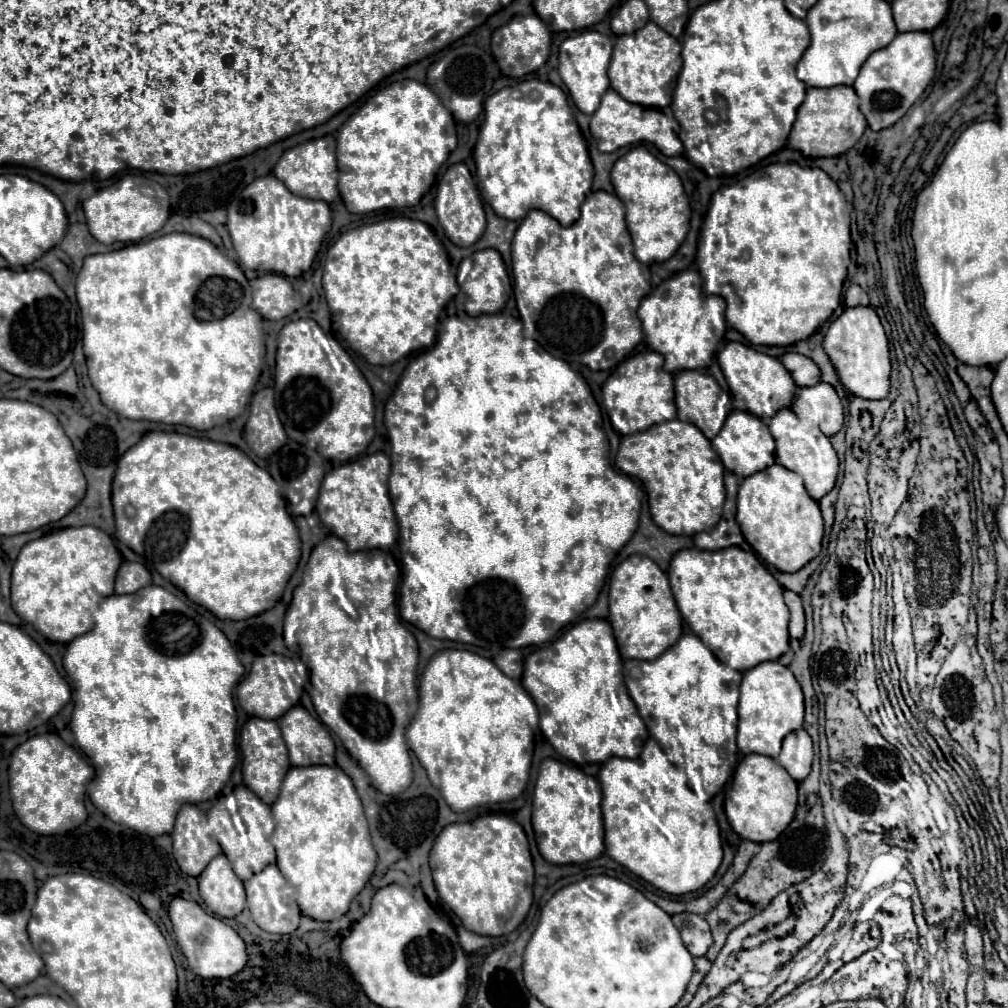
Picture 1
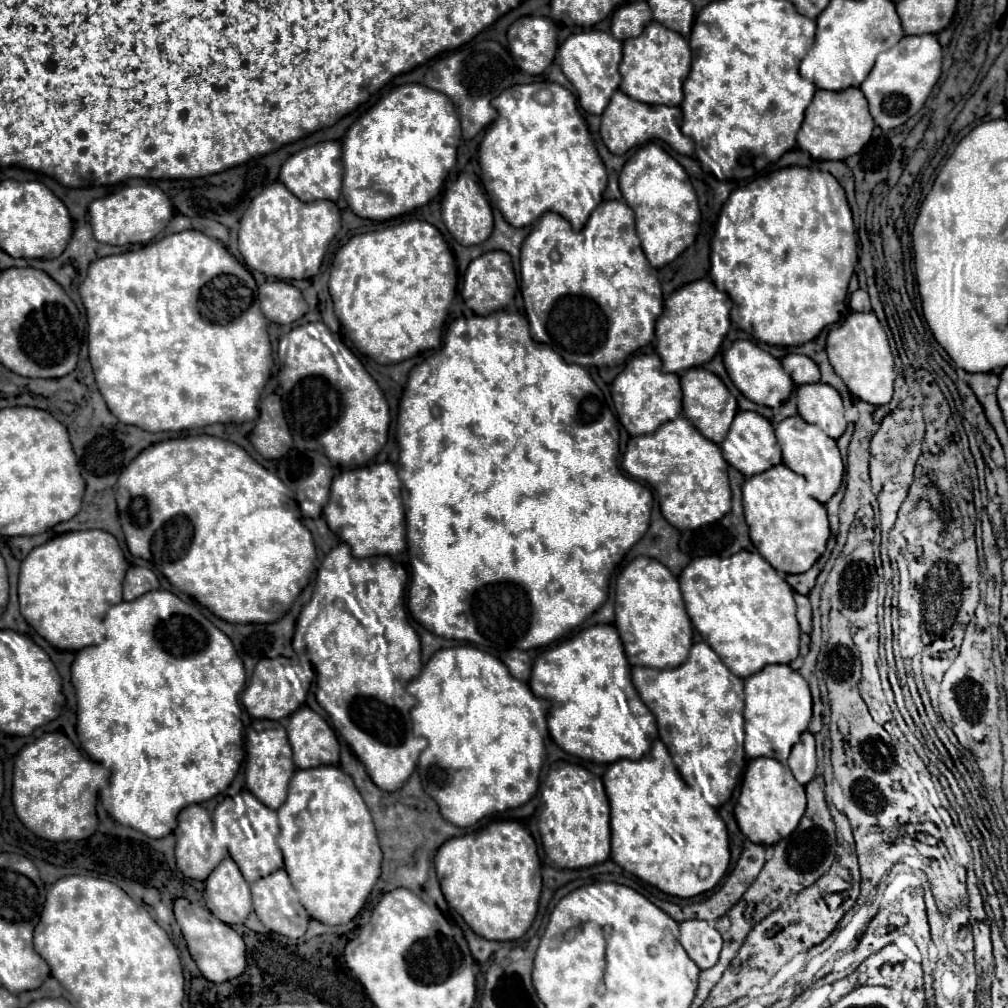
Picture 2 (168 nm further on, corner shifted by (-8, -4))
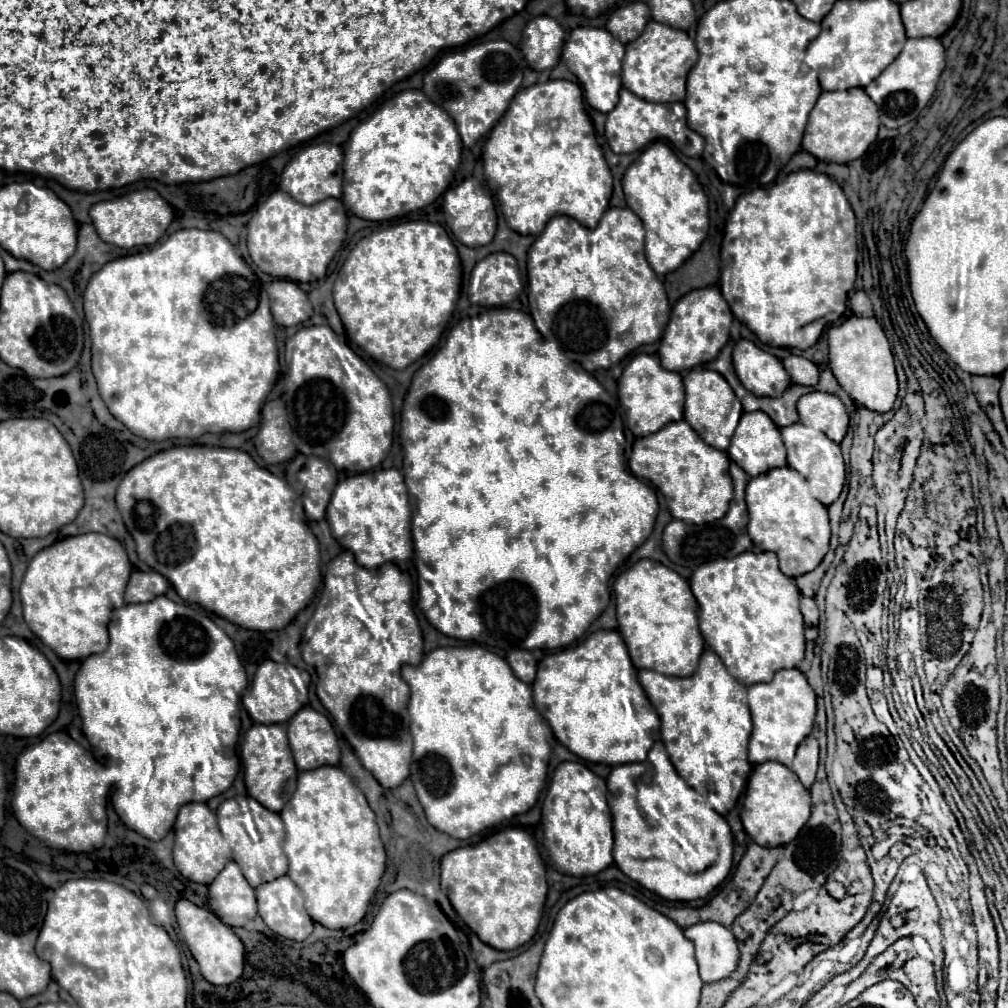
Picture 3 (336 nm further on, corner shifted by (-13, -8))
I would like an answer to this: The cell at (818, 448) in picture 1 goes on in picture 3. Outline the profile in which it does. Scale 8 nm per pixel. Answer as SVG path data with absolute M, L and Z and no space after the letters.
M802 423L782 427L780 431L782 431L784 445L788 449L788 465L796 469L800 475L804 475L804 479L810 483L810 493L820 503L824 503L826 507L834 503L846 481L846 467L844 467L844 459L840 453L840 445L830 441L822 431L816 431Z

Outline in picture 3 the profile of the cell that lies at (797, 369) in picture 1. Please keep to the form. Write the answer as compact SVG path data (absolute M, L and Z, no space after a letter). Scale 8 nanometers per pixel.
M788 355L784 361L784 369L788 371L792 383L798 385L816 385L818 383L818 367L800 355Z

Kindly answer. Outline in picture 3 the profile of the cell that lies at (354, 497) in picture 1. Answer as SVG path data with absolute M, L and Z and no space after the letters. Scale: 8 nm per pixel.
M374 469L336 485L326 509L332 537L354 553L358 565L376 569L382 563L406 561L414 553L410 533L410 501L404 477L396 469Z

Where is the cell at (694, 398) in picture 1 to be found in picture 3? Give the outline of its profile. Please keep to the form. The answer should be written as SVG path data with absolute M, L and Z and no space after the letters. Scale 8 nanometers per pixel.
M692 369L684 375L686 387L686 407L684 419L692 425L692 429L712 447L726 451L734 431L738 425L743 408L740 400L728 385L728 381L710 369Z

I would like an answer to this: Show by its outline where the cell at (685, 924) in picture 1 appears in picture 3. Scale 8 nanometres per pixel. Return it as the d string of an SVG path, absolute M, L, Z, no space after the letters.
M698 923L684 929L686 939L696 947L696 961L704 983L714 983L730 977L738 967L740 949L734 933L718 923Z

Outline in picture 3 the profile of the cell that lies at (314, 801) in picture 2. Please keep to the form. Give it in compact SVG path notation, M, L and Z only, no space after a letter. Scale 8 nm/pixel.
M324 765L312 771L300 771L298 789L280 811L280 817L286 825L282 847L290 861L288 875L300 887L310 917L328 929L346 929L362 921L368 911L368 903L384 875L386 863L386 853L378 833L374 811L368 807L364 793L340 767Z

